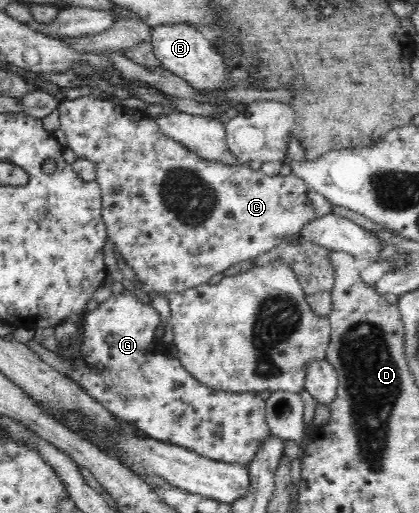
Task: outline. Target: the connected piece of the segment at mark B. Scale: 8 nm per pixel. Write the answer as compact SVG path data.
M180 23L178 25L155 26L151 30L151 43L156 58L161 62L161 66L169 70L174 75L186 79L188 85L197 90L228 90L234 88L230 84L229 70L224 55L220 54L216 45L204 33L194 29L194 27Z

